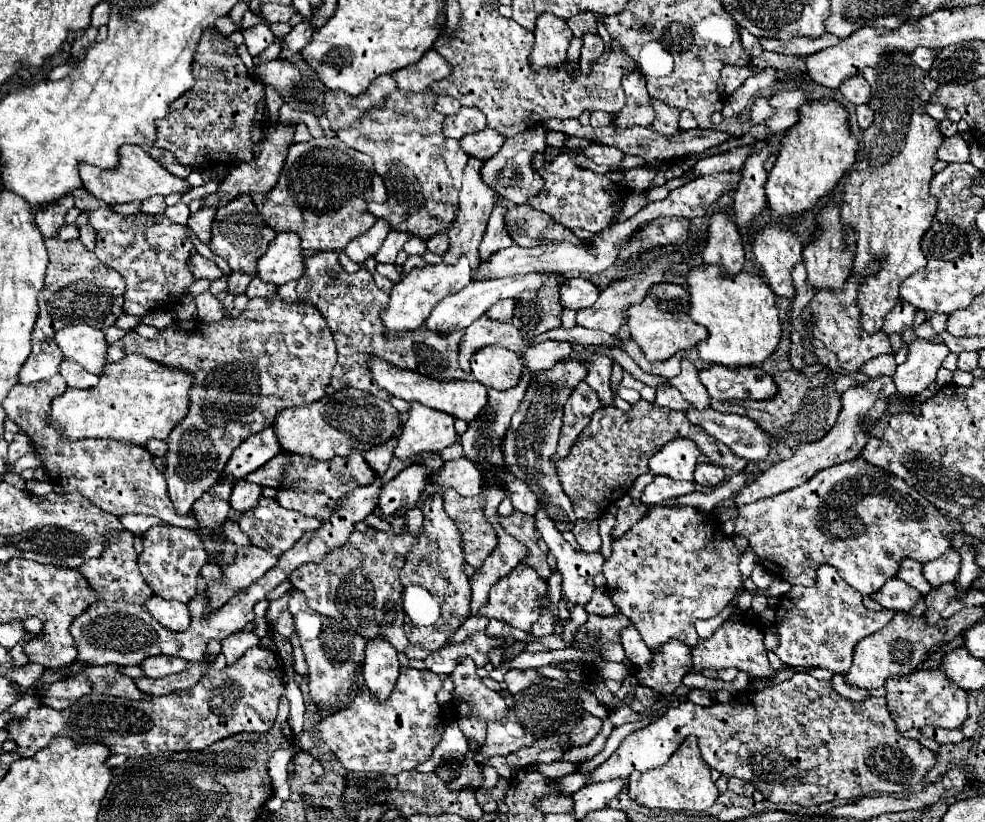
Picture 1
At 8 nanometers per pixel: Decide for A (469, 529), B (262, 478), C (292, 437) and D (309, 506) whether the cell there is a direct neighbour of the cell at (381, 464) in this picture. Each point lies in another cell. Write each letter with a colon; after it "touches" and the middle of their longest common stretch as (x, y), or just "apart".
A: apart
B: apart
C: touches (380, 445)
D: touches (369, 465)

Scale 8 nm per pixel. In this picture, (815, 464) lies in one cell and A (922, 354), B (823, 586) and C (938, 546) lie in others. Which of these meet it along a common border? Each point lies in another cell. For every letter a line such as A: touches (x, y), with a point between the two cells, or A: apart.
A: touches (894, 385)
B: apart
C: touches (800, 485)

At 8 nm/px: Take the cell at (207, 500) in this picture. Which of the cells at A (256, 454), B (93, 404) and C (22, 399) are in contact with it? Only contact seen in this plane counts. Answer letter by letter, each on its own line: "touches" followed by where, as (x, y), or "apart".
A: touches (232, 476)
B: apart
C: touches (195, 518)

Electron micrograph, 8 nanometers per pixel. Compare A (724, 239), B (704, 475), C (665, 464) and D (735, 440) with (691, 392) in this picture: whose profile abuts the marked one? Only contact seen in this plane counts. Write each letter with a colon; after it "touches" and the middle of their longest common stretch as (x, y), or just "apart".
A: apart
B: apart
C: apart
D: touches (701, 409)

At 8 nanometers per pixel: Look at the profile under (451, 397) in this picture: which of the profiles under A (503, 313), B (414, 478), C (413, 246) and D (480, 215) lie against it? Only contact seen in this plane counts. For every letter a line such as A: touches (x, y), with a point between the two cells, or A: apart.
A: apart
B: apart
C: apart
D: apart

